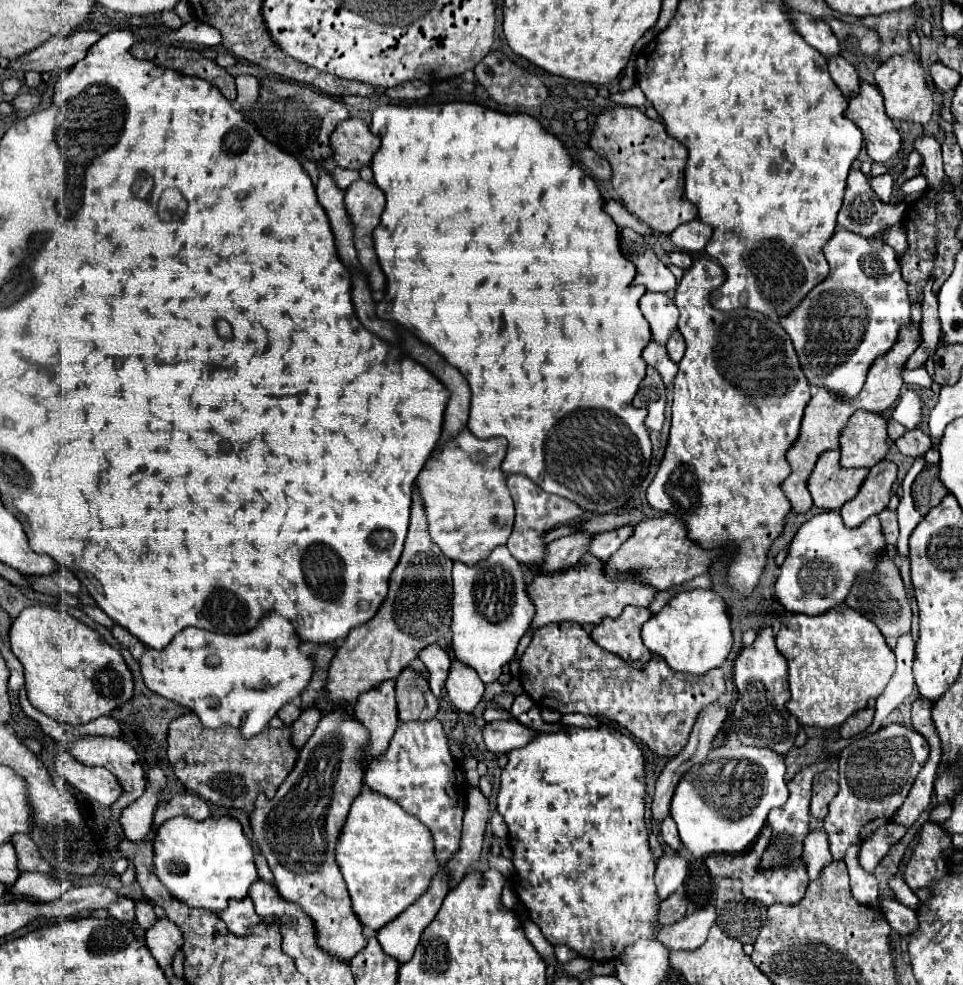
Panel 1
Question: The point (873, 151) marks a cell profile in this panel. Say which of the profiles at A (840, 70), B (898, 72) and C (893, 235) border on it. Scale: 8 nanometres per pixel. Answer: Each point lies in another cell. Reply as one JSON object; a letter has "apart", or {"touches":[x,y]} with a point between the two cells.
{"A":{"touches":[858,91]},"B":{"touches":[883,102]},"C":"apart"}

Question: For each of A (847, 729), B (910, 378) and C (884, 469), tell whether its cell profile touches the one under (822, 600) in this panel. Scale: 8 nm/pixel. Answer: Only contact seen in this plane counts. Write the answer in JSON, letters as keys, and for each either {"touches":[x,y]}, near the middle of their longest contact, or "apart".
{"A":"apart","B":"apart","C":{"touches":[855,526]}}

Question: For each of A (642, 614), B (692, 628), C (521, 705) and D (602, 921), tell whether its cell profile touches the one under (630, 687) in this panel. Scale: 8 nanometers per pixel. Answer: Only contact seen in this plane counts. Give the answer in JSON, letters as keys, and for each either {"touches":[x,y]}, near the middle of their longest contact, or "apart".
{"A":{"touches":[618,654]},"B":{"touches":[679,671]},"C":{"touches":[530,697]},"D":{"touches":[627,732]}}

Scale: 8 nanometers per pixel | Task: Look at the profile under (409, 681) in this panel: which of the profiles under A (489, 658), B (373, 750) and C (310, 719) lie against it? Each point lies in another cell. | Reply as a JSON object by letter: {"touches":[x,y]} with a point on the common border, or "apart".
{"A":"apart","B":{"touches":[396,701]},"C":"apart"}

